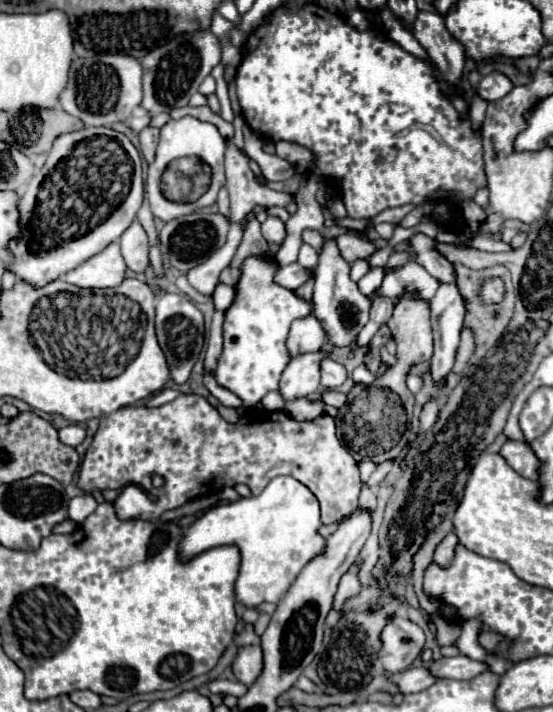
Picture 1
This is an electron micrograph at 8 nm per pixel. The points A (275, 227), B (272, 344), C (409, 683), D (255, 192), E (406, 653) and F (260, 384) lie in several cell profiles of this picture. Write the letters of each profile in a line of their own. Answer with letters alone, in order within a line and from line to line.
A
B F
C
D
E

